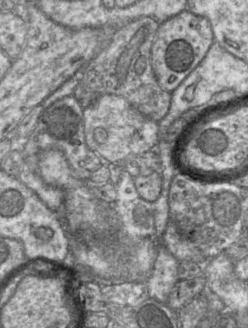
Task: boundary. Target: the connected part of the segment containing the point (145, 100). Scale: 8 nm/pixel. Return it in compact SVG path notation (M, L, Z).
M141 17L125 24L112 34L104 48L85 66L83 77L72 94L83 108L89 106L103 94L115 94L125 98L141 114L155 122L165 117L170 108L171 93L159 87L151 66L151 48L159 24L152 17Z

